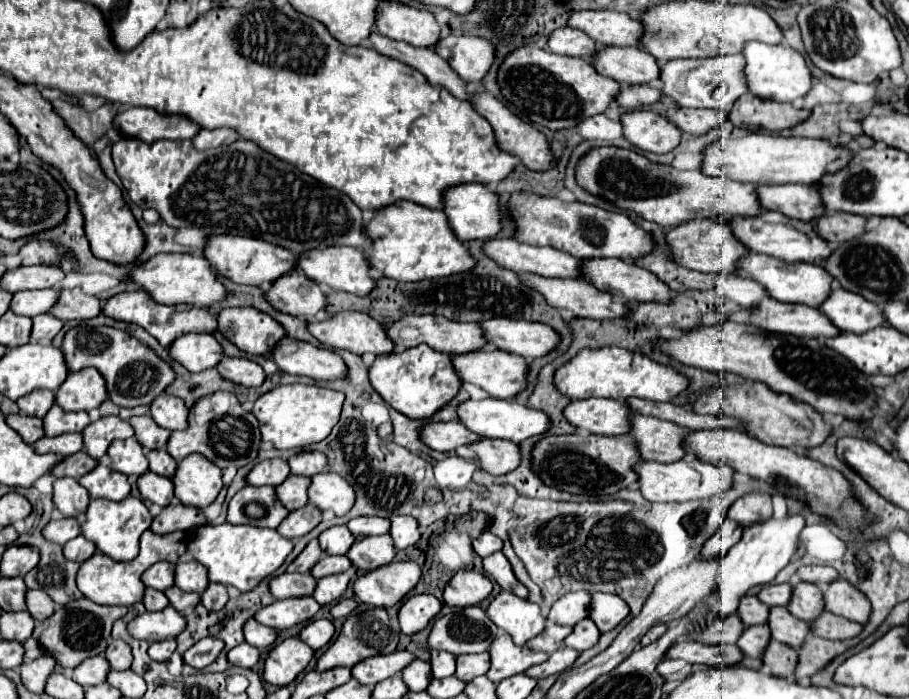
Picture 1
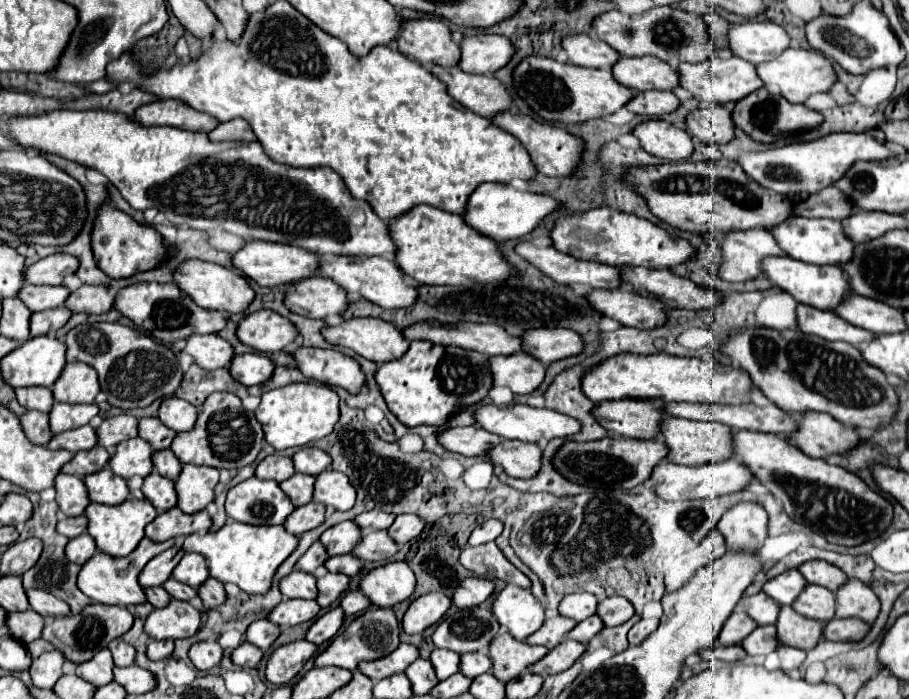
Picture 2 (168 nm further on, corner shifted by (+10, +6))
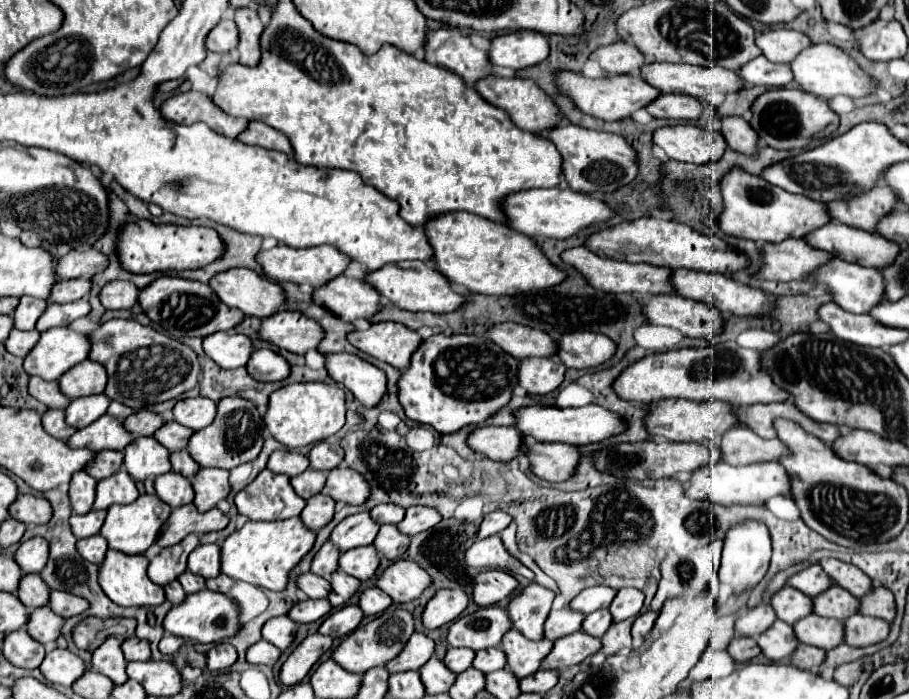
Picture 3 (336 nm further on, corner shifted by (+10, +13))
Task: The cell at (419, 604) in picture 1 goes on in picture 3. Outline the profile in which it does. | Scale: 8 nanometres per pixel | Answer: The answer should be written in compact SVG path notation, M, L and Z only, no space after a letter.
M439 589L425 605L421 613L421 623L425 629L437 629L445 623L455 621L459 613L467 607L469 597L461 589Z

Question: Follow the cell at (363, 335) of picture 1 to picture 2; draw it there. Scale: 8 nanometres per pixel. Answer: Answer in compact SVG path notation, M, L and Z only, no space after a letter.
M351 318L345 326L323 328L327 342L355 350L375 364L397 360L407 352L409 340L393 324L377 318Z

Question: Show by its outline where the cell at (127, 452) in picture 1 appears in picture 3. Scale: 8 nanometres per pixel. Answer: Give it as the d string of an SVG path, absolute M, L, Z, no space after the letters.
M135 437L123 449L123 465L131 477L145 481L149 477L163 475L171 471L169 451L155 441L155 437Z

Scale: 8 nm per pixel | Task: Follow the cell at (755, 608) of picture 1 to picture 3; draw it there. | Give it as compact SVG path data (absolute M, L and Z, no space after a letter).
M787 585L783 589L779 589L777 593L773 593L769 603L771 603L777 619L781 619L789 625L793 625L799 617L805 617L807 613L811 613L811 597L797 589L791 589Z

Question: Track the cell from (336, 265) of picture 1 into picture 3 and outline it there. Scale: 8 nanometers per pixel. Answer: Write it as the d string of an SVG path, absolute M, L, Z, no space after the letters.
M415 261L415 265L411 263L409 267L403 267L399 263L387 263L381 269L369 271L365 275L365 283L373 285L373 289L377 289L377 293L385 297L391 305L407 309L407 311L449 313L463 303L463 297L449 287L449 281L435 267L423 261Z

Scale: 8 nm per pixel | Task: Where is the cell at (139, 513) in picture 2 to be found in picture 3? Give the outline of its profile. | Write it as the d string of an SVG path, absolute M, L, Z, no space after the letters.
M145 493L129 505L111 505L107 509L107 517L105 517L105 523L103 523L99 533L107 539L111 549L117 549L117 551L127 553L127 555L145 553L157 541L159 529L165 523L165 519L169 517L169 513L171 513L171 507L167 503L163 503L157 495Z

